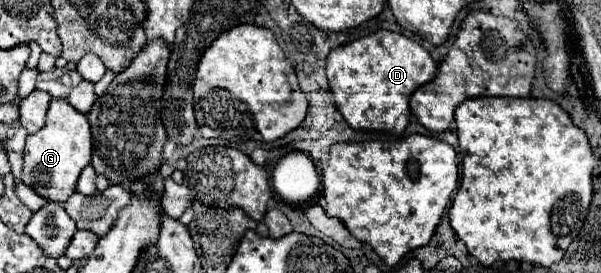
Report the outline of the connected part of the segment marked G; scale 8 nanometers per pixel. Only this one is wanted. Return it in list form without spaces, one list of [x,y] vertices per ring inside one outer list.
[[[54,98],[46,114],[46,124],[36,134],[26,136],[22,182],[46,200],[66,202],[66,198],[76,192],[78,176],[82,168],[90,164],[90,154],[92,134],[86,114],[78,114],[78,110],[74,110],[66,100]]]

